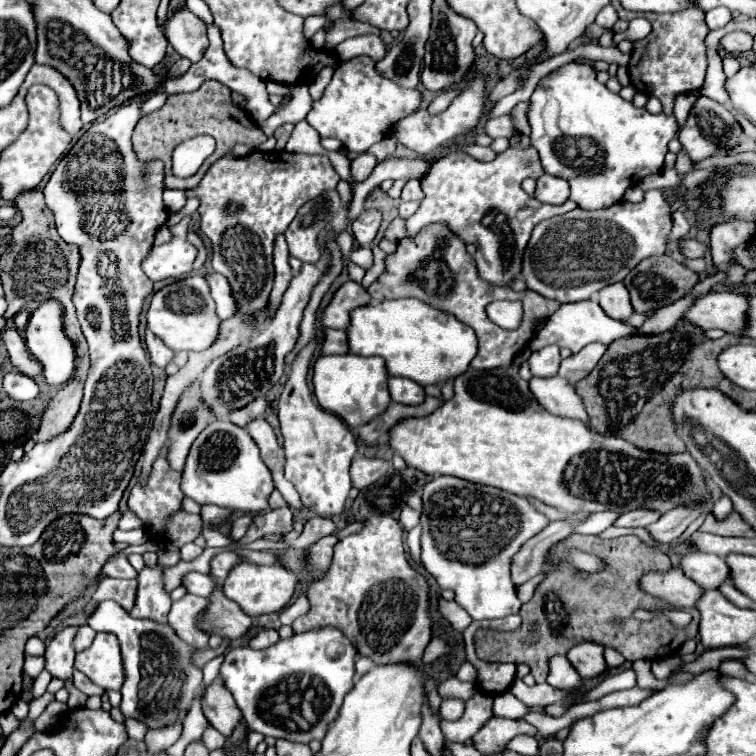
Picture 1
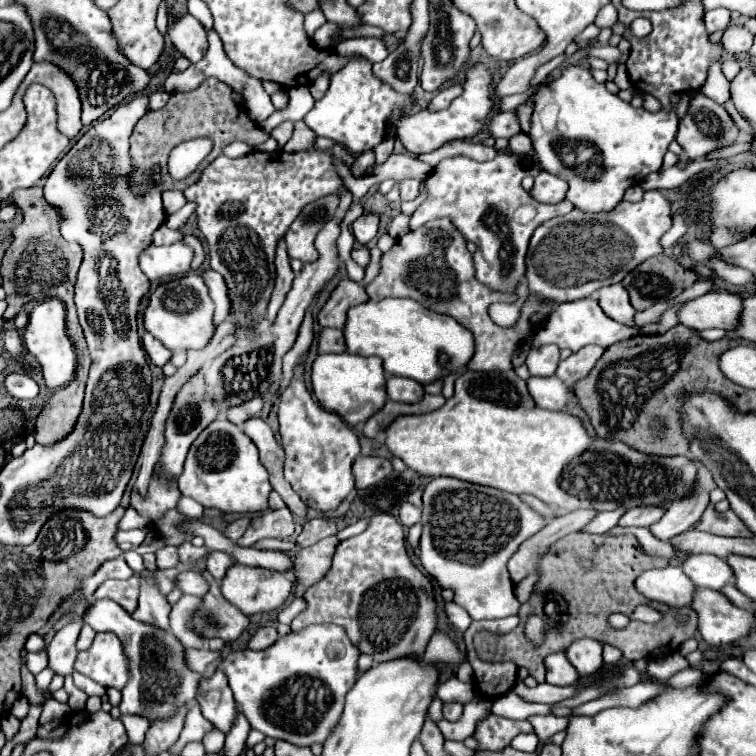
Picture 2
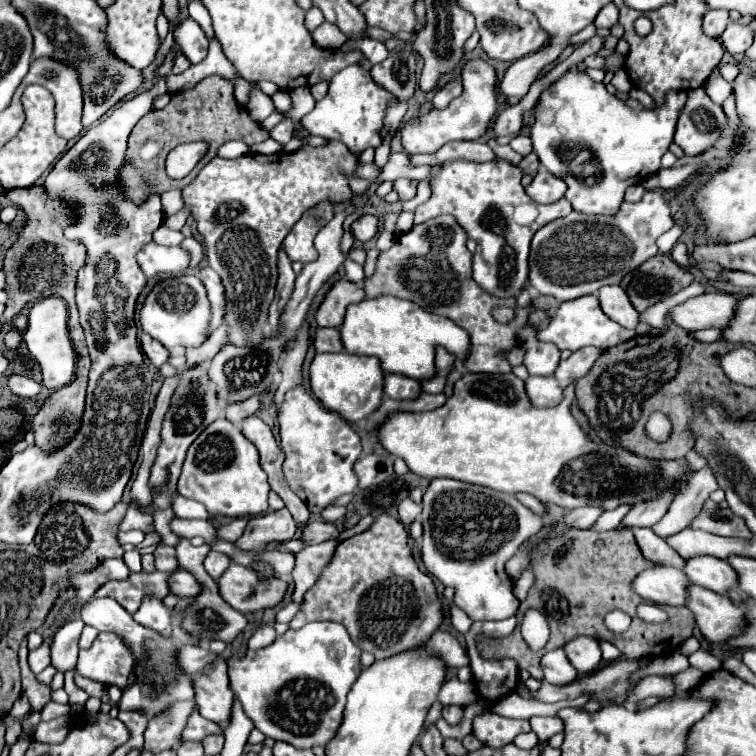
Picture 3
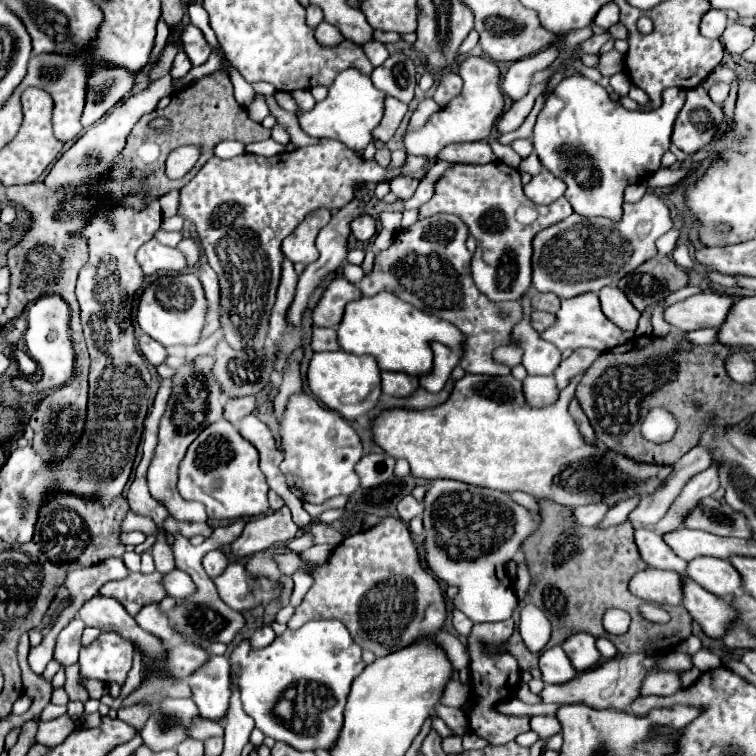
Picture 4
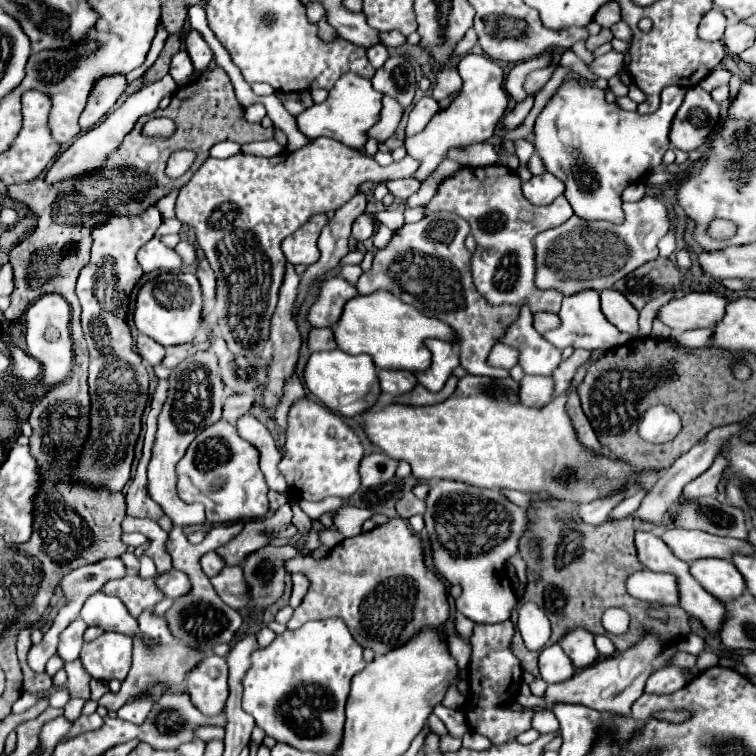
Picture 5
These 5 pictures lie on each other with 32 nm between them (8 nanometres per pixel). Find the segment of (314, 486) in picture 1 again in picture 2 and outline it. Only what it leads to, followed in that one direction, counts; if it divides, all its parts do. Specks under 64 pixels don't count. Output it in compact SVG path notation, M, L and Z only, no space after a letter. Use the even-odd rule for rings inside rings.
M308 352L304 354L302 362L294 368L290 386L282 392L280 398L278 420L282 446L286 452L284 476L308 508L314 508L324 514L336 510L350 494L350 490L354 490L354 476L350 468L354 458L360 454L360 444L356 432L338 414L324 410L320 404L312 400L304 382L306 356Z

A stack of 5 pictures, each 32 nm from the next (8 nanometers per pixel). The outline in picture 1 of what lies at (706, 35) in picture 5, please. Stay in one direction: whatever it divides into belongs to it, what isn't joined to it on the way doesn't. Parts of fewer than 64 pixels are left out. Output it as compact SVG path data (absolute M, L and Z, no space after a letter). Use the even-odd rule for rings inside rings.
M724 6L714 8L714 10L710 10L710 12L706 14L706 24L708 24L708 28L710 28L710 30L722 28L722 26L726 26L730 20L732 20L730 10L728 10L728 8L724 8Z

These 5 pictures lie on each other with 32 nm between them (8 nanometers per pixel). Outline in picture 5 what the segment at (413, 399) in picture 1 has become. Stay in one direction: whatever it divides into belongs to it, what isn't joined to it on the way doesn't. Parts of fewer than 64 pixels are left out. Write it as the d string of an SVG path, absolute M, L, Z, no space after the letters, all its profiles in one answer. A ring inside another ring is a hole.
M380 370L378 378L380 378L382 392L390 396L402 396L404 392L410 392L418 384L414 374L402 370Z

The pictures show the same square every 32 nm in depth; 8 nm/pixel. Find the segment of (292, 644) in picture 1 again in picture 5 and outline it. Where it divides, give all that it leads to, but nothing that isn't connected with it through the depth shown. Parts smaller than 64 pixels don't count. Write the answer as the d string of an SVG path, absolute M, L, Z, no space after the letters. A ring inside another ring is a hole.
M340 618L308 622L294 632L286 630L284 634L276 636L270 646L258 648L252 654L252 664L242 680L242 708L254 718L256 726L262 728L266 736L272 736L274 740L290 744L298 750L332 754L338 750L344 732L344 704L350 692L350 680L356 676L356 672L362 672L364 666L362 646L352 638Z

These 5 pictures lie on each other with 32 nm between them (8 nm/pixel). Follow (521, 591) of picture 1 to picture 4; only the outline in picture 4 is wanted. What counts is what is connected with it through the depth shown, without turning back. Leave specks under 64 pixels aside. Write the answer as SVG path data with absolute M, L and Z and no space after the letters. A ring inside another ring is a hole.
M517 559L518 570L517 570L517 579L514 584L514 592L520 600L526 596L526 592L528 592L528 586L530 586L530 572L528 572L528 568L526 568L526 563Z

